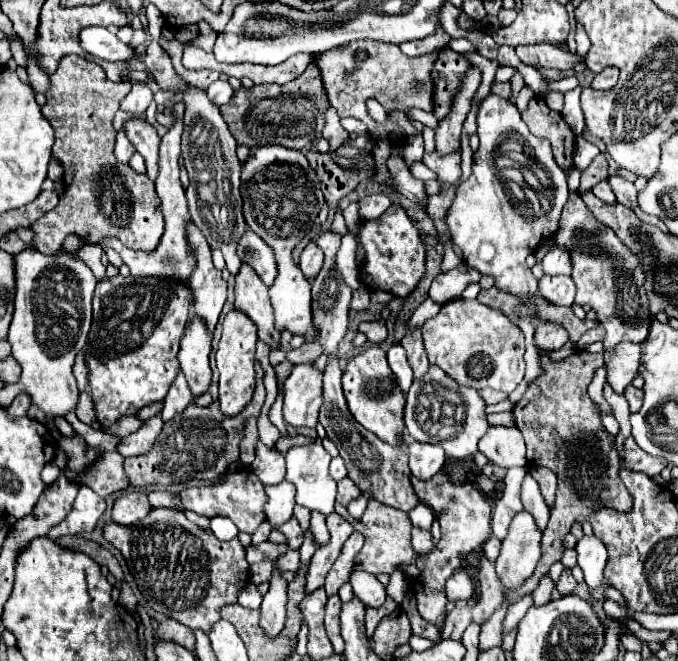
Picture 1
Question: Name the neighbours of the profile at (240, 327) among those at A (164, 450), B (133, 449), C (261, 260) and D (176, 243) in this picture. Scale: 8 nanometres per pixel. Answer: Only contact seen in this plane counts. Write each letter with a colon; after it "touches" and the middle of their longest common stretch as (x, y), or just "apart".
A: touches (245, 406)
B: apart
C: apart
D: apart

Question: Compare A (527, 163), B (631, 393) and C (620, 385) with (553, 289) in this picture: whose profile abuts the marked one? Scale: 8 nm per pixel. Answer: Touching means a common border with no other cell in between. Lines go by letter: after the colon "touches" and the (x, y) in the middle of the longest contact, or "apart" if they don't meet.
A: touches (538, 286)
B: apart
C: apart

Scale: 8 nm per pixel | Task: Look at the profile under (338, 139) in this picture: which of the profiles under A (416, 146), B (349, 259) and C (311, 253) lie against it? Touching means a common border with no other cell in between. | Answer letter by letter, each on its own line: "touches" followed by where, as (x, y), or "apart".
A: apart
B: apart
C: apart

